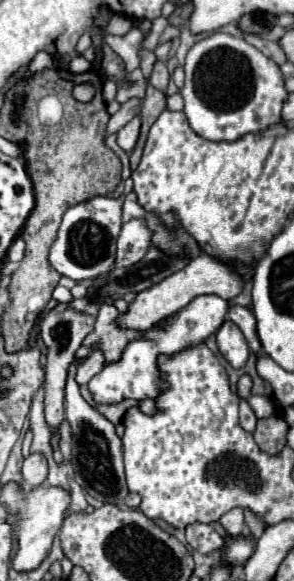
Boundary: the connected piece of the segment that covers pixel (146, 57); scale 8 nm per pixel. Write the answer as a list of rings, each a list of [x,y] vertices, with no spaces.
[[[143,50],[141,52],[141,70],[143,70],[143,76],[149,80],[151,78],[151,72],[153,72],[153,64],[157,62],[157,58],[155,58],[155,54],[153,52],[147,52],[147,50]]]

